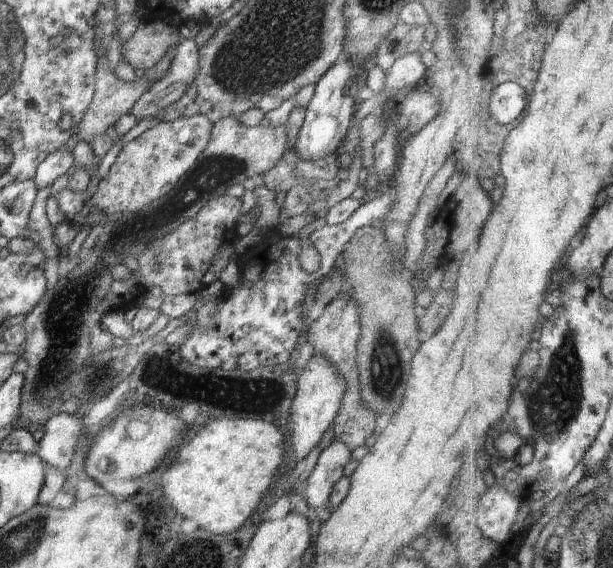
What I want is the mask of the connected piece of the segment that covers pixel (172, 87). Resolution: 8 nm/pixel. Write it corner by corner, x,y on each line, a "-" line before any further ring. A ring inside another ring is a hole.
182,39
168,71
137,99
129,113
141,121
143,118
155,117
162,108
177,102
197,78
198,60
194,39

